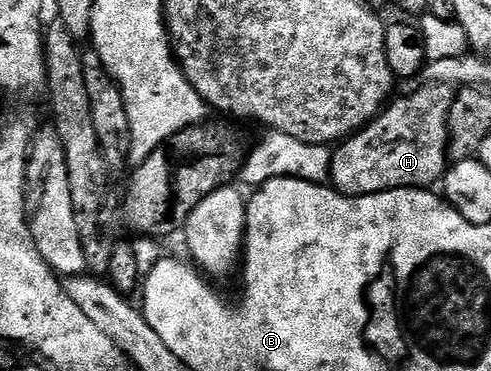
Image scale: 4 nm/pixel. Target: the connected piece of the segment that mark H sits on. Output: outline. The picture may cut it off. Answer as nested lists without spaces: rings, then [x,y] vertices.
[[[428,84],[415,92],[413,95],[401,95],[394,98],[391,105],[386,106],[382,110],[381,114],[373,120],[372,123],[361,128],[360,131],[349,136],[333,151],[333,164],[329,170],[329,178],[331,180],[331,186],[333,190],[341,192],[343,195],[374,195],[380,191],[394,191],[400,187],[420,187],[422,189],[432,188],[433,182],[440,180],[444,176],[447,170],[447,156],[449,154],[449,114],[451,113],[451,107],[454,98],[454,88],[448,87],[445,84]]]

